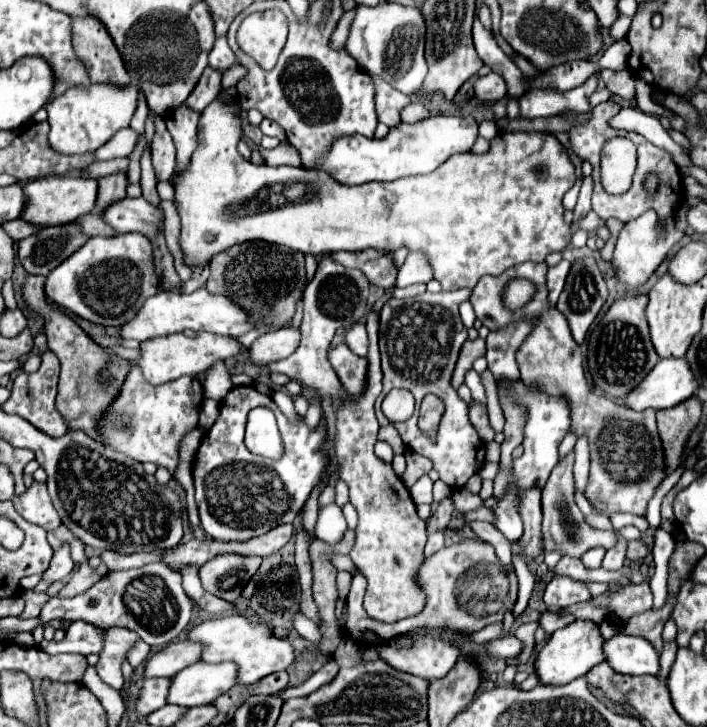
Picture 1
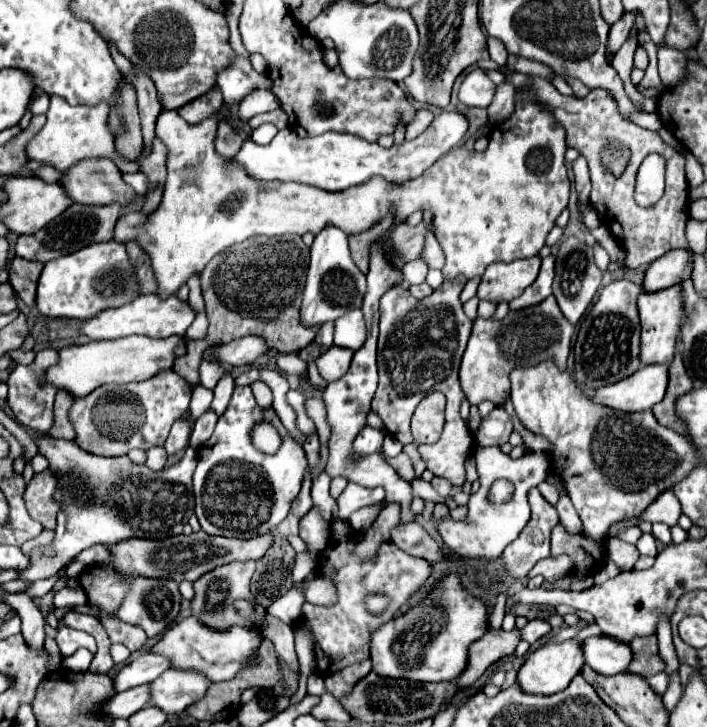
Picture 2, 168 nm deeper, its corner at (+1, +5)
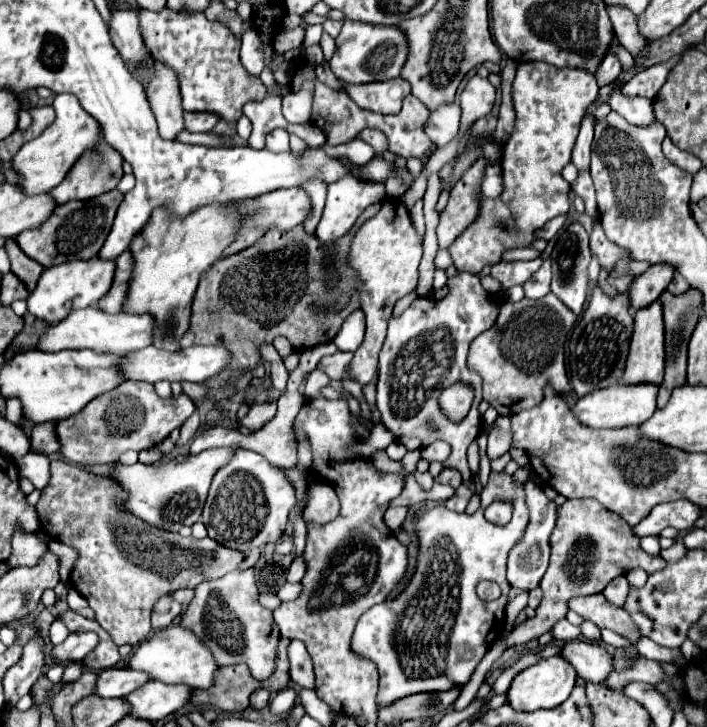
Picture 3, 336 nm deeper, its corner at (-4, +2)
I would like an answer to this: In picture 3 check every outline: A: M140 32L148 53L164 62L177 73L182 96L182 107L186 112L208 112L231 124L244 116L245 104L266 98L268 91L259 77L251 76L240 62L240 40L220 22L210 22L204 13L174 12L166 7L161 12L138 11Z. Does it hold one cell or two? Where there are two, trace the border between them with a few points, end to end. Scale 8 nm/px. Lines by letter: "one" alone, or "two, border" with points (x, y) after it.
A: one

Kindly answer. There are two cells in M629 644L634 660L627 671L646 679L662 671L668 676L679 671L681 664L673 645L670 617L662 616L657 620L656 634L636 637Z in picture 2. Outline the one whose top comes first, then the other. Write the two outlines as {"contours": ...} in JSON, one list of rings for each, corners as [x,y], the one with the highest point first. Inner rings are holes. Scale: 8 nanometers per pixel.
{"contours":[[[[660,617],[657,620],[657,635],[659,653],[666,662],[665,673],[672,675],[673,672],[679,671],[680,662],[676,656],[676,650],[673,645],[673,636],[671,632],[670,617]]],[[[657,635],[639,636],[629,644],[634,653],[634,660],[627,671],[637,673],[646,679],[665,671],[666,662],[659,653]]]]}

